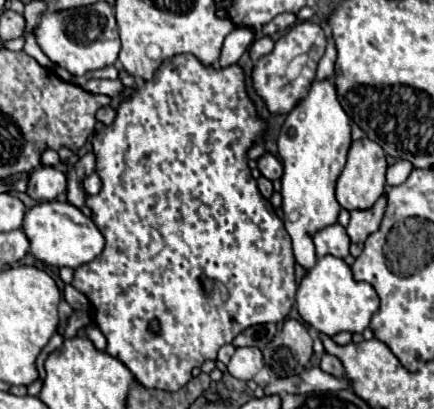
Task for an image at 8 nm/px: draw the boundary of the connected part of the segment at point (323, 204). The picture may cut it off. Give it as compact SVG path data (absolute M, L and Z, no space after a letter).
M333 77L313 81L309 93L289 111L279 133L279 157L283 161L283 221L293 241L297 263L311 269L317 261L311 235L323 227L337 223L339 205L335 199L335 181L345 167L345 157L351 145L351 125L347 113L337 101Z

